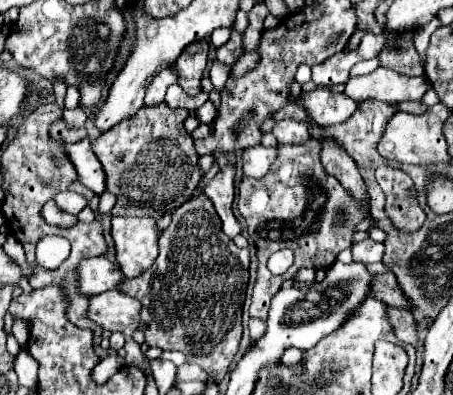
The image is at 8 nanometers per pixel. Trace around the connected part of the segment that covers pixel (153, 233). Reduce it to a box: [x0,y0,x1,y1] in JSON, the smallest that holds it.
[112,217,160,279]

